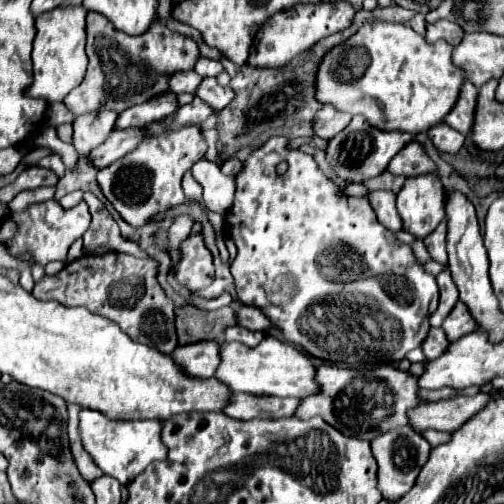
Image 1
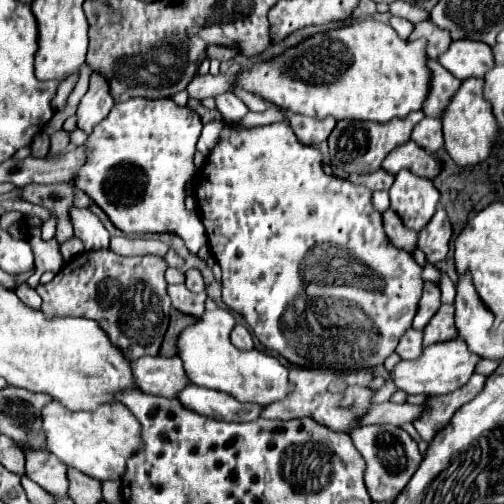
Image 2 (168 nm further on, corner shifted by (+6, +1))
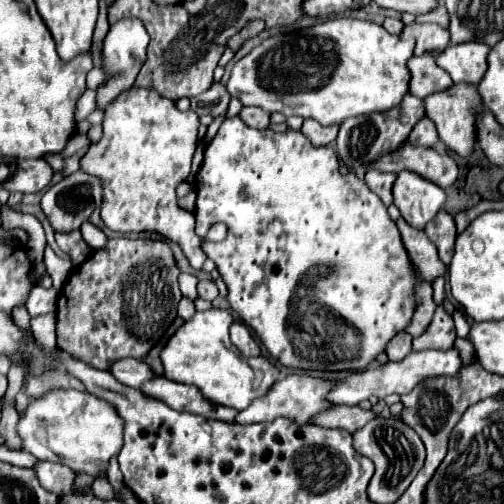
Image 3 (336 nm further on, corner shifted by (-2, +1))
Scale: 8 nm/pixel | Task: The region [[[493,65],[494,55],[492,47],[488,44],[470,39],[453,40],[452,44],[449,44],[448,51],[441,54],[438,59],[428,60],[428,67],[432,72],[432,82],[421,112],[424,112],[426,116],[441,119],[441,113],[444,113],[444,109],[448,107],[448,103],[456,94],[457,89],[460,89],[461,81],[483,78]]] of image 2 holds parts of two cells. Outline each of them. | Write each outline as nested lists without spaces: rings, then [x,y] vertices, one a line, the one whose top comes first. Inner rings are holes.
[[[470,39],[453,40],[448,51],[441,54],[438,60],[461,81],[483,78],[494,65],[492,47]]]
[[[429,59],[428,67],[432,72],[432,82],[421,112],[426,116],[441,119],[441,113],[444,113],[449,101],[452,100],[457,89],[460,89],[461,80],[456,79],[456,76],[446,70],[438,59]]]

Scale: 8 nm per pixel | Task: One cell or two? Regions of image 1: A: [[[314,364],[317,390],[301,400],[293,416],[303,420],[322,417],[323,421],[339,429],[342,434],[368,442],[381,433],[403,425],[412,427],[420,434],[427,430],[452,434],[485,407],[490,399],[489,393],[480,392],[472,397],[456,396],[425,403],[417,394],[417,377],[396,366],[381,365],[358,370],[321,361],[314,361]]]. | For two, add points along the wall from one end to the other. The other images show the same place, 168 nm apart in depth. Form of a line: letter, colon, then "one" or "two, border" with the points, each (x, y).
A: two, border (423, 402), (416, 404), (406, 413), (409, 425)

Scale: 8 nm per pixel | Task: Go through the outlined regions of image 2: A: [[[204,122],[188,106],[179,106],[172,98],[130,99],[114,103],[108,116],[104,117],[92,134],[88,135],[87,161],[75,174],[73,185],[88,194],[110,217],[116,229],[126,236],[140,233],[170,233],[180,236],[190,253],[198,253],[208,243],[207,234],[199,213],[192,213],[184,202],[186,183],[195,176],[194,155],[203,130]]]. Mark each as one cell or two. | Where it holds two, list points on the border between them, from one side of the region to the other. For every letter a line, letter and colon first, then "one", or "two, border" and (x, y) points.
A: one

